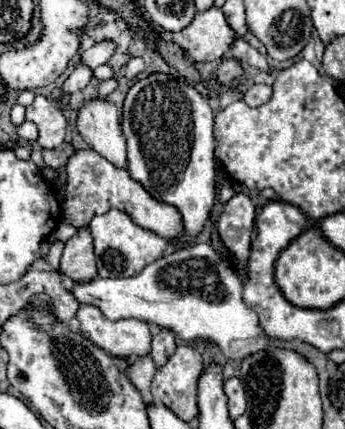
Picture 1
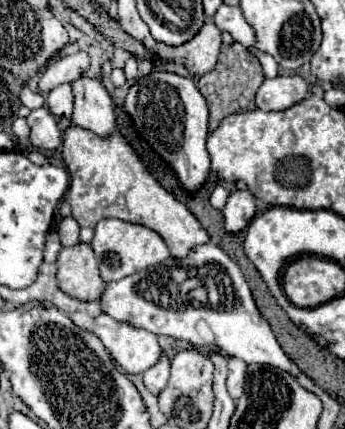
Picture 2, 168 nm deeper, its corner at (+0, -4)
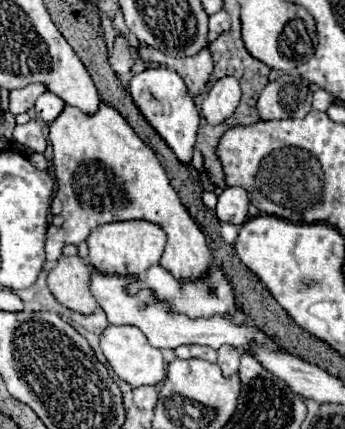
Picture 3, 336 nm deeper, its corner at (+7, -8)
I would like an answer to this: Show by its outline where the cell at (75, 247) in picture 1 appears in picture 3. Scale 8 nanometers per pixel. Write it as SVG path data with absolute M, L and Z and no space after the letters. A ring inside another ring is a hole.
M62 256L48 272L48 288L54 298L80 314L94 314L98 304L88 288L90 268L80 256Z

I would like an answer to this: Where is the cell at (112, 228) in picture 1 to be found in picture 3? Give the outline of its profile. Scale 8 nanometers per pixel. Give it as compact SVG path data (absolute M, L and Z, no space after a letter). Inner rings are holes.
M128 220L128 222L112 222L98 226L92 236L86 240L90 248L90 264L100 268L102 272L132 272L134 276L144 274L150 266L160 262L160 256L166 246L164 230L148 220Z

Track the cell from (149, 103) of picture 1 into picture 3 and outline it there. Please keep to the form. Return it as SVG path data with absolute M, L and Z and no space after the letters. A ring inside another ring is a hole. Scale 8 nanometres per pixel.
M150 68L144 72L134 74L134 78L128 84L128 90L136 102L136 106L142 110L146 120L152 124L152 128L164 138L164 142L174 150L180 162L190 164L200 114L192 102L192 96L184 84L184 80L170 68Z

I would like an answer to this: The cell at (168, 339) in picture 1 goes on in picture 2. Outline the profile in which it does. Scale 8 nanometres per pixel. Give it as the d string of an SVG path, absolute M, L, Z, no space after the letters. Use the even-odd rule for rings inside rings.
M163 350L157 364L143 372L143 382L151 394L159 394L165 388L165 384L169 380L169 366L171 366L169 354L167 354L167 350Z

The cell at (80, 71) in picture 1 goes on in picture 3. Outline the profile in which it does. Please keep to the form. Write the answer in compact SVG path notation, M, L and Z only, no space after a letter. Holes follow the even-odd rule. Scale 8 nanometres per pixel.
M44 92L34 106L36 116L44 122L52 122L60 114L60 108L64 108L64 100L60 100L58 96L52 96L52 92Z

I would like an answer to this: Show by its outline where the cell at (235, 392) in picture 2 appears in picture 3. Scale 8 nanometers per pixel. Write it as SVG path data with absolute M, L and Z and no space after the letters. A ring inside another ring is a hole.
M220 346L218 348L218 364L224 376L232 376L240 366L240 350L236 346Z

